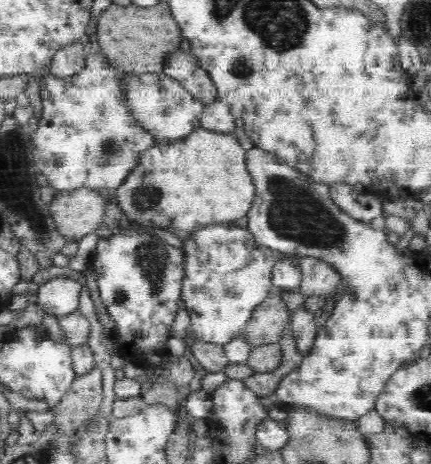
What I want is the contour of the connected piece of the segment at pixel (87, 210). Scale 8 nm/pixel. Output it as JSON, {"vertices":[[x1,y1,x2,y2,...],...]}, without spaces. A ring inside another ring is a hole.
{"vertices":[[83,189,56,195,48,209,57,231,69,241,79,242,103,225,107,204,98,191]]}

